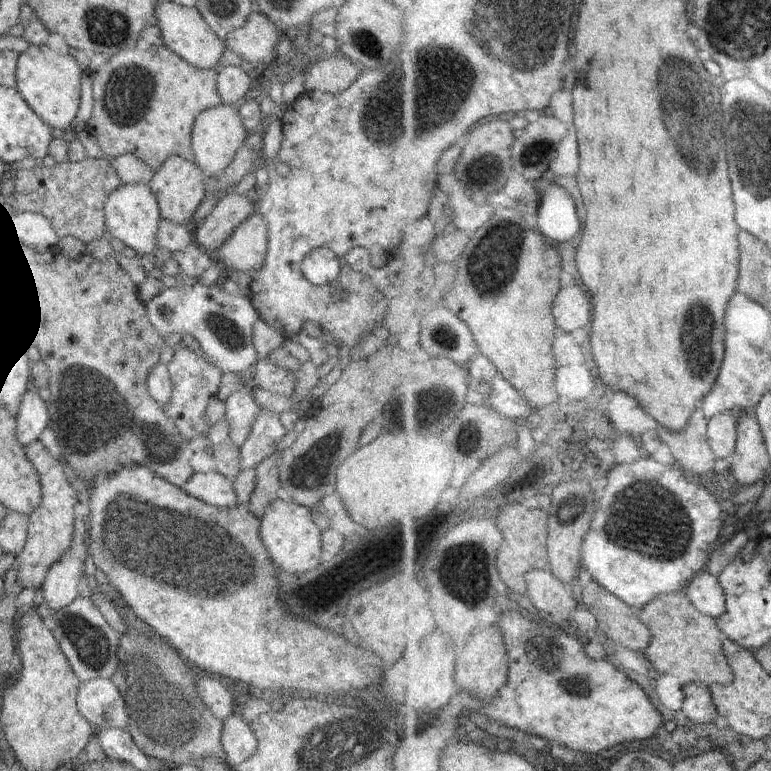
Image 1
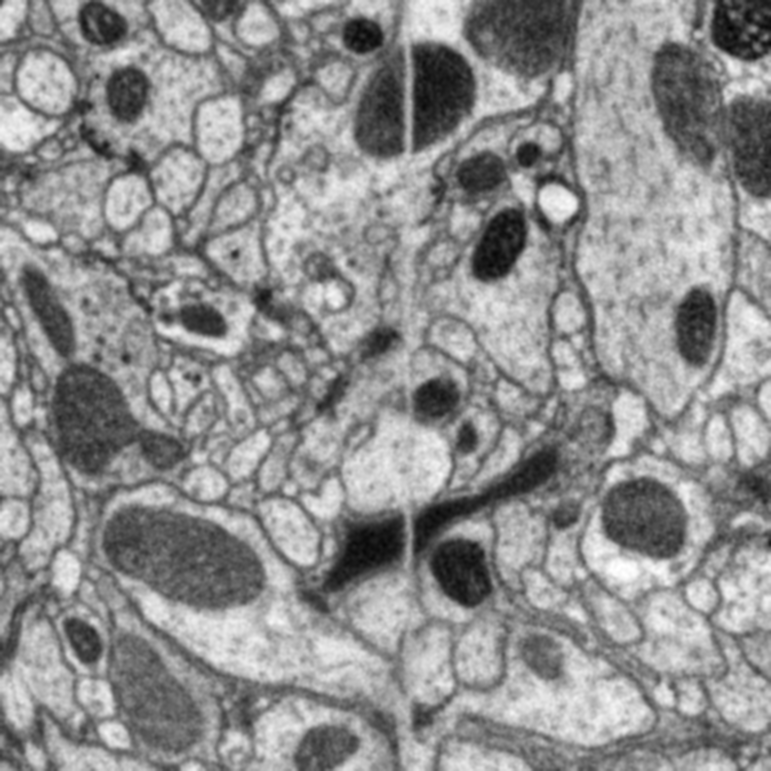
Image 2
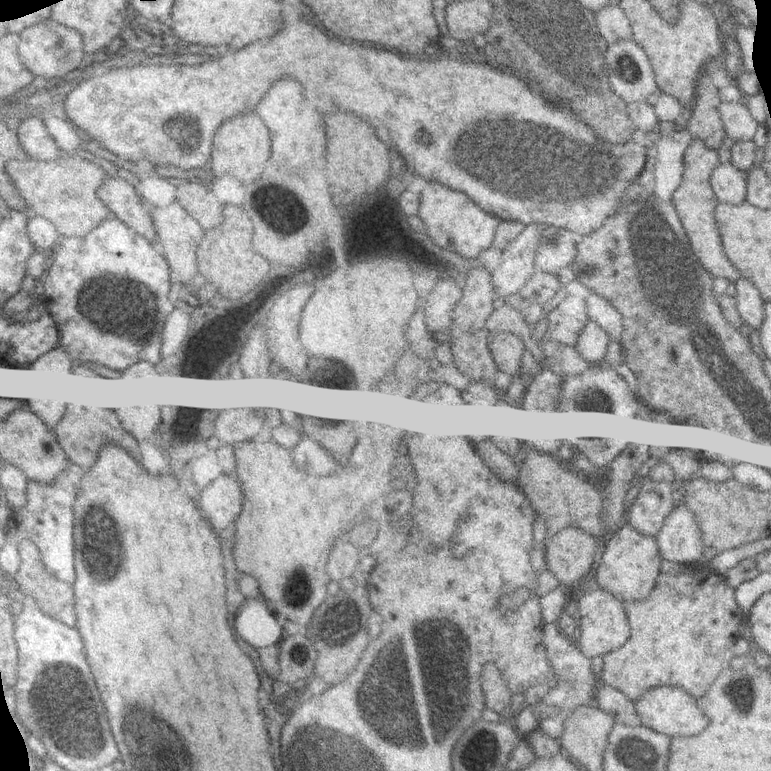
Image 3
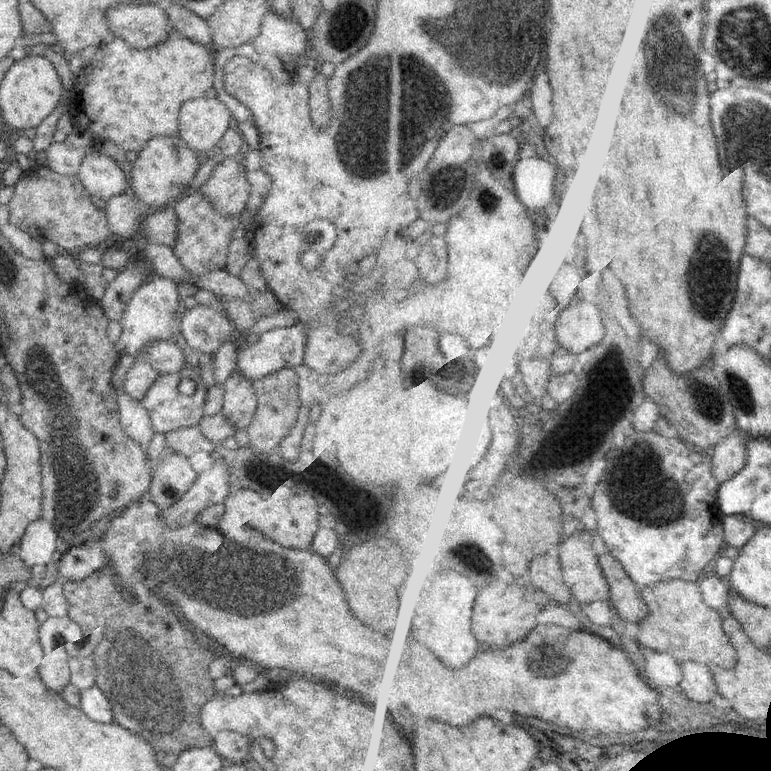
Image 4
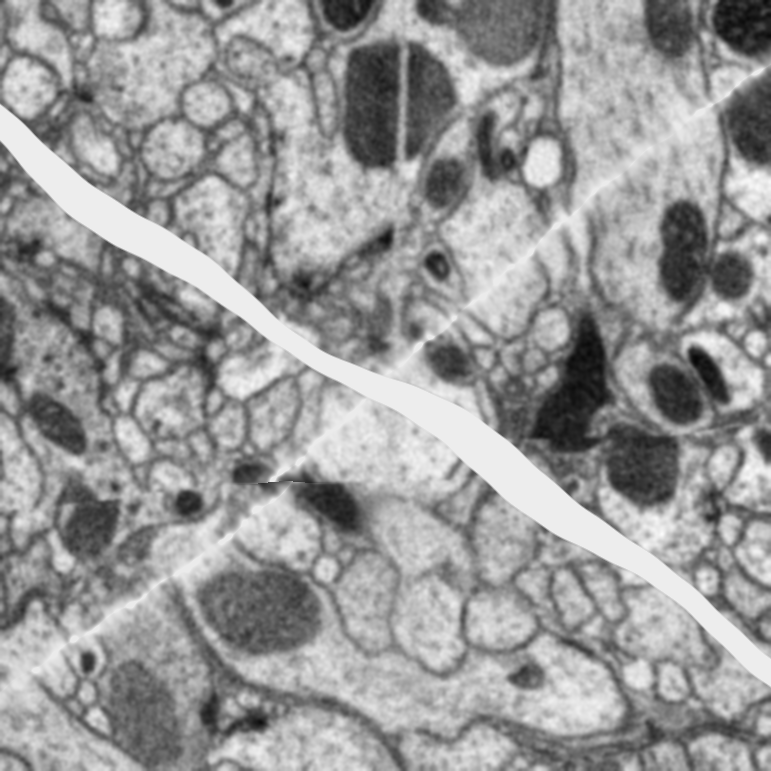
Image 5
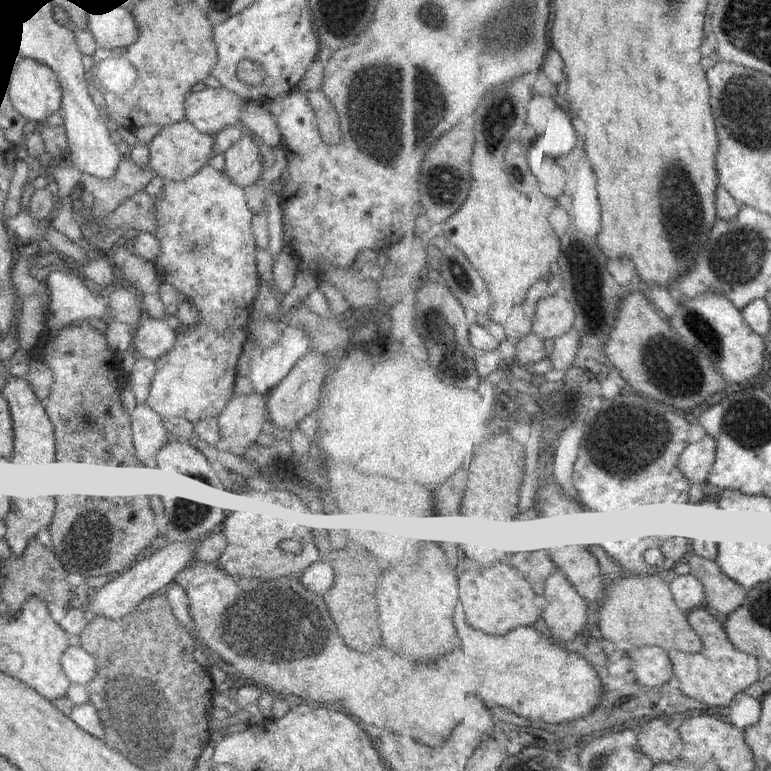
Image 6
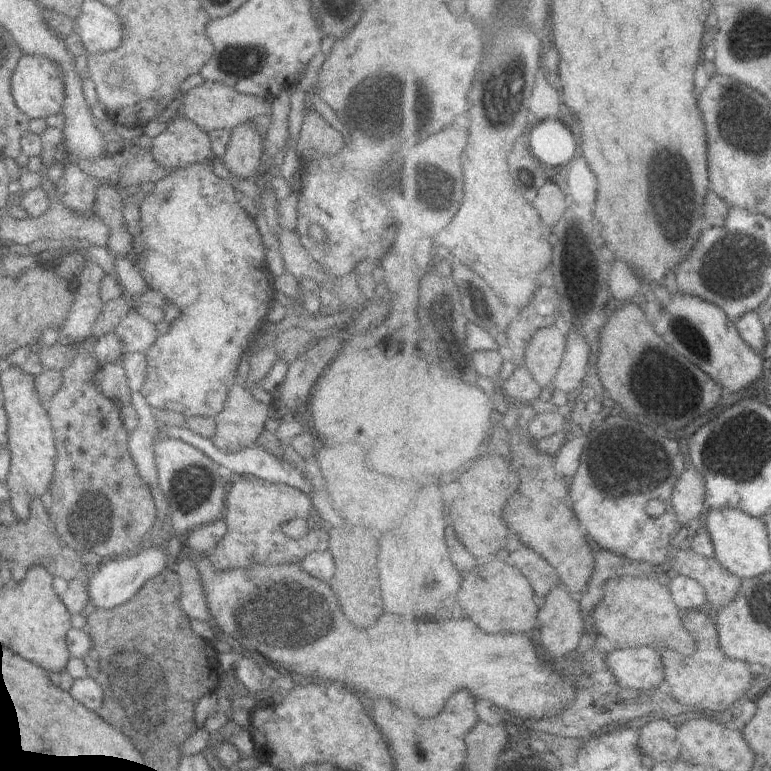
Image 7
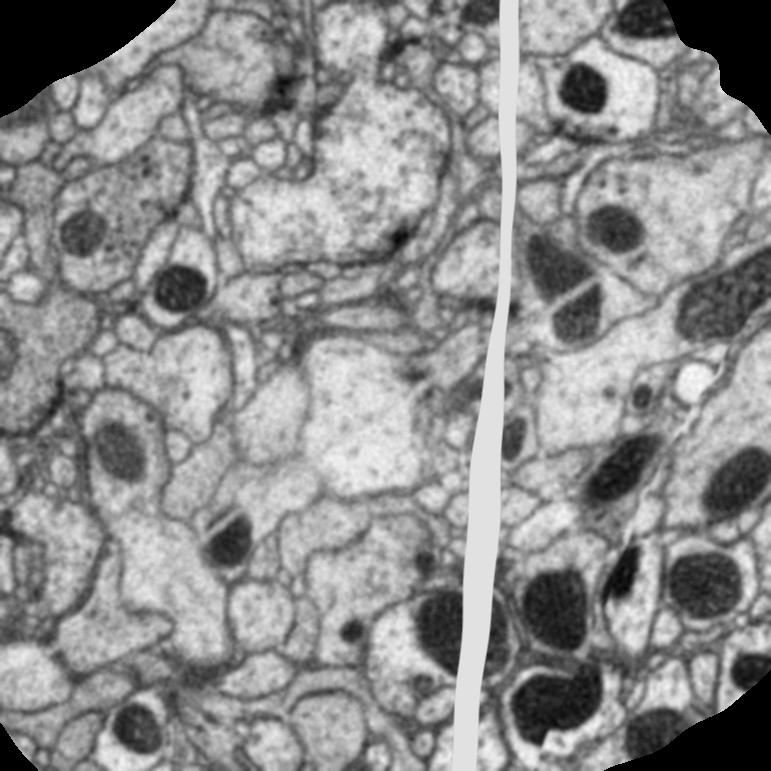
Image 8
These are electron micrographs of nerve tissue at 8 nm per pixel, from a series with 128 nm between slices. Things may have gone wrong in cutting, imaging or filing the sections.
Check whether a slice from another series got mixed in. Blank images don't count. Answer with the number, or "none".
none

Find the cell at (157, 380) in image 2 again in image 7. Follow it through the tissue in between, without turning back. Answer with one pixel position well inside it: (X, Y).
(140, 442)

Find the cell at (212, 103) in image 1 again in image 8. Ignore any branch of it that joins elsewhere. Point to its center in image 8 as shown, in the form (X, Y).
(557, 2)

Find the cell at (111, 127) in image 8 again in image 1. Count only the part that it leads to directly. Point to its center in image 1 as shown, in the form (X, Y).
(51, 529)

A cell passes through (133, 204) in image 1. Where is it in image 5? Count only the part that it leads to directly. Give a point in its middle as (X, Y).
(92, 146)

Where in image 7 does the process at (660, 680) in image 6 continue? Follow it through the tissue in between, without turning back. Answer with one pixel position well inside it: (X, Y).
(635, 668)

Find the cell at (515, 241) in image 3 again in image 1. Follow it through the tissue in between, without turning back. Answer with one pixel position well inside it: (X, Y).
(268, 430)

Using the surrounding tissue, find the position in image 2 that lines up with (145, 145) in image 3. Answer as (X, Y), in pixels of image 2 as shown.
(576, 658)

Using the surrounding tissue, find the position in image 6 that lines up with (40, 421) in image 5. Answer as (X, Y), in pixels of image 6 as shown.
(63, 405)

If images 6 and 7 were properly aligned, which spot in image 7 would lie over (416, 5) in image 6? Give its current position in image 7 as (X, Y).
(417, 6)

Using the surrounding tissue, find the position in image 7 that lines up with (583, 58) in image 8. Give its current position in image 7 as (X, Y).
(219, 37)

